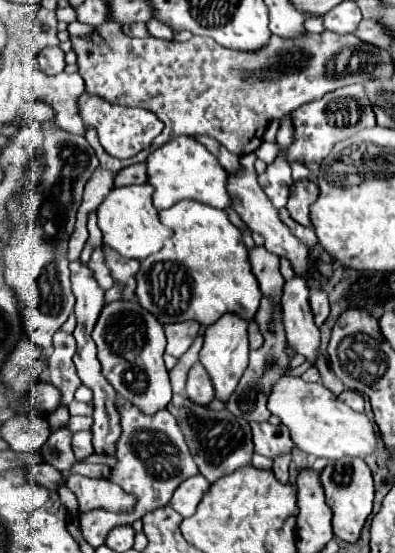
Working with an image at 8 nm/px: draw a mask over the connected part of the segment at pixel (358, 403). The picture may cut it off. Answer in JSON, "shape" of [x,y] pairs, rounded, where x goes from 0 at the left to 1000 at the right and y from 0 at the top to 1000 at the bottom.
{"shape":[[[871,707],[871,711],[861,714],[861,722],[866,722],[886,740],[906,743],[906,747],[922,743],[922,718],[916,718],[916,711],[906,711],[906,707]]]}

